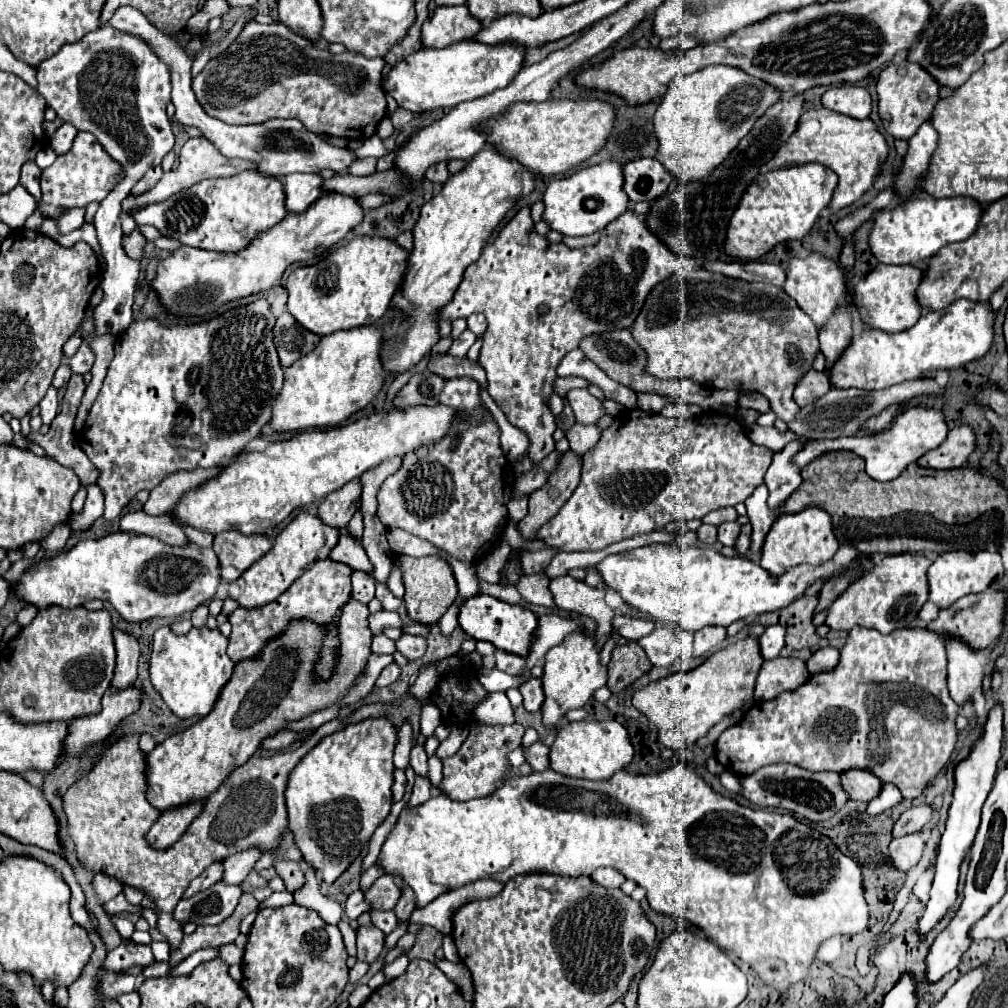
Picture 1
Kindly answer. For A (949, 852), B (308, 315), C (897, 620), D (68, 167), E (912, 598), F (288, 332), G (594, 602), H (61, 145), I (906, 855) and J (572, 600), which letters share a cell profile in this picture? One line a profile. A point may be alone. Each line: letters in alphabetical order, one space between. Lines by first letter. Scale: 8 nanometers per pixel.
A
B
C E
D
F
G J
H
I

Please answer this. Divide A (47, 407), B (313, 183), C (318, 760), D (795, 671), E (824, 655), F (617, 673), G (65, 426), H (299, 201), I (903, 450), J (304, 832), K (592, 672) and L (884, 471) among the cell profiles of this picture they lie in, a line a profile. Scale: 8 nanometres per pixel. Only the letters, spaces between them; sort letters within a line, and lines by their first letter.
A
B H
C J
D
E
F
G
I L
K

